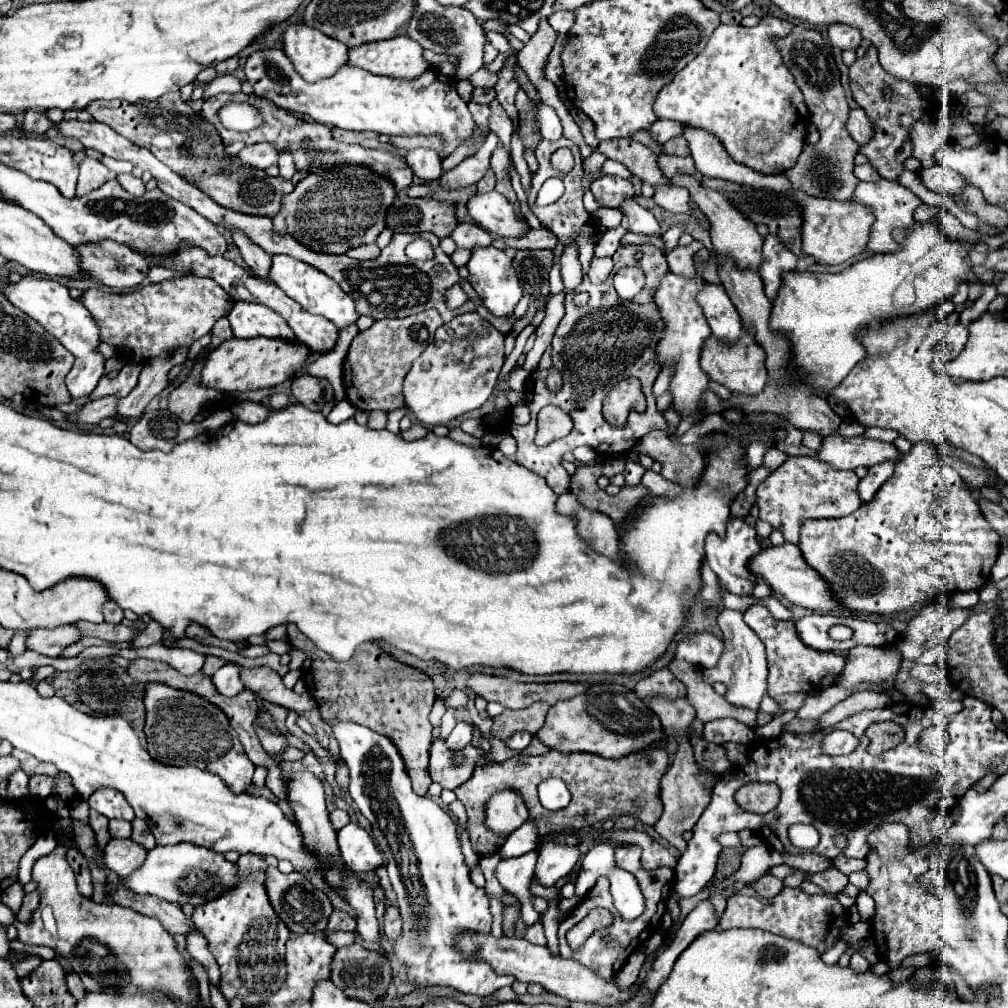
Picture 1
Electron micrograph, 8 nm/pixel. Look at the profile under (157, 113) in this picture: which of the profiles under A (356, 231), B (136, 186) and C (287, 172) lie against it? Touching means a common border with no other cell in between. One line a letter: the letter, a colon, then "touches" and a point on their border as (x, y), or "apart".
A: touches (280, 202)
B: apart
C: touches (284, 178)

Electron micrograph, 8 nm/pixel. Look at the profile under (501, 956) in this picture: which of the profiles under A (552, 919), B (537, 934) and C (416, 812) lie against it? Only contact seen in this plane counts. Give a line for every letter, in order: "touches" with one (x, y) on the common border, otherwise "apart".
A: touches (550, 950)
B: touches (534, 943)
C: touches (479, 955)

